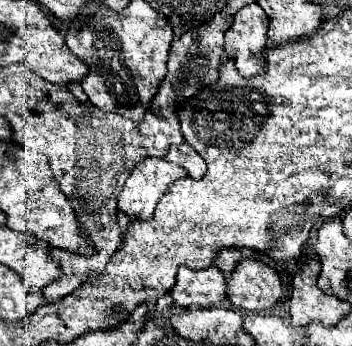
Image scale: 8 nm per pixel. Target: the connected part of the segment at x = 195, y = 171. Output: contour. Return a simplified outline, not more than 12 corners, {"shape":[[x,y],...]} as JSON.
{"shape":[[187,144],[171,146],[167,162],[203,178],[205,160]]}

